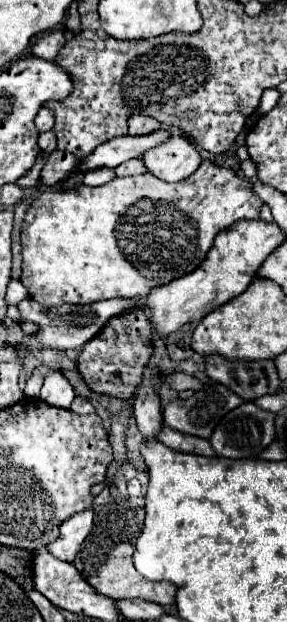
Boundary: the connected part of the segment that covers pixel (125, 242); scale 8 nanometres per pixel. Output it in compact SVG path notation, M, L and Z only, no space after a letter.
M204 160L200 164L200 168L186 180L176 182L176 184L168 184L164 180L156 180L154 174L146 172L140 176L128 176L128 178L114 178L104 186L86 186L86 184L76 184L72 188L66 190L46 190L40 194L40 198L32 204L32 208L26 212L24 216L24 230L22 230L22 284L28 288L30 298L40 302L42 306L50 308L50 306L60 306L64 302L68 304L92 304L98 300L108 300L108 298L142 298L148 296L148 292L156 286L168 284L174 278L180 278L188 272L192 272L194 268L200 266L200 262L206 258L206 252L210 250L216 234L228 226L232 226L238 220L258 220L260 218L260 210L262 210L264 202L254 194L252 190L252 182L246 178L240 178L232 168L226 166L218 166L210 160Z

